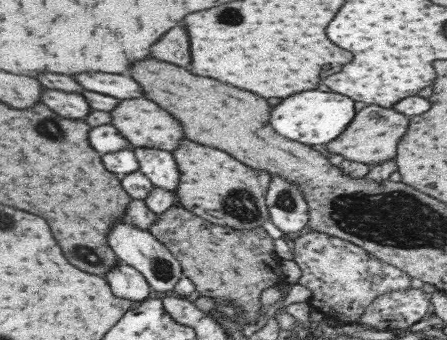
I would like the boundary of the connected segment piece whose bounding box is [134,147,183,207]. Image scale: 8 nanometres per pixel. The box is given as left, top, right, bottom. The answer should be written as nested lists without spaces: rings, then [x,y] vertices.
[[[135,147],[134,149],[140,172],[150,179],[154,187],[169,190],[175,196],[174,205],[182,207],[183,204],[179,204],[179,198],[175,194],[181,172],[173,155],[167,150],[157,148]]]

